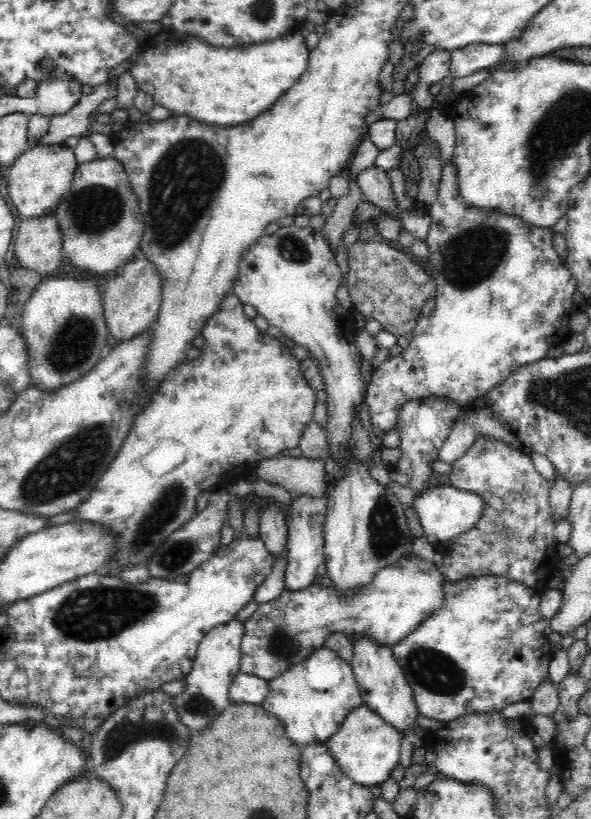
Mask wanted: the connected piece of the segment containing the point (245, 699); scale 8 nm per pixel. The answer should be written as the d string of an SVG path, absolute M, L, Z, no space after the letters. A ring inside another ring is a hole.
M242 671L233 678L229 688L230 704L248 703L260 705L268 694L268 681Z

